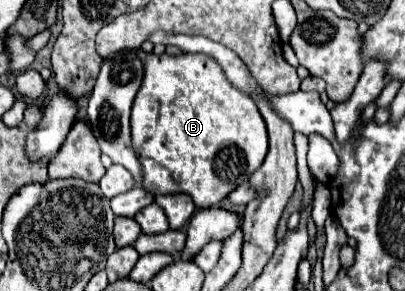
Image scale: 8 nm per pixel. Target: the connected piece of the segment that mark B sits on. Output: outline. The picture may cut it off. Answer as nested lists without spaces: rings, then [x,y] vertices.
[[[137,53],[137,57],[143,63],[145,75],[131,111],[131,137],[133,149],[143,165],[143,187],[153,195],[187,193],[197,207],[217,205],[237,185],[249,181],[267,155],[267,129],[255,101],[249,101],[249,97],[233,89],[211,57],[197,53]]]

